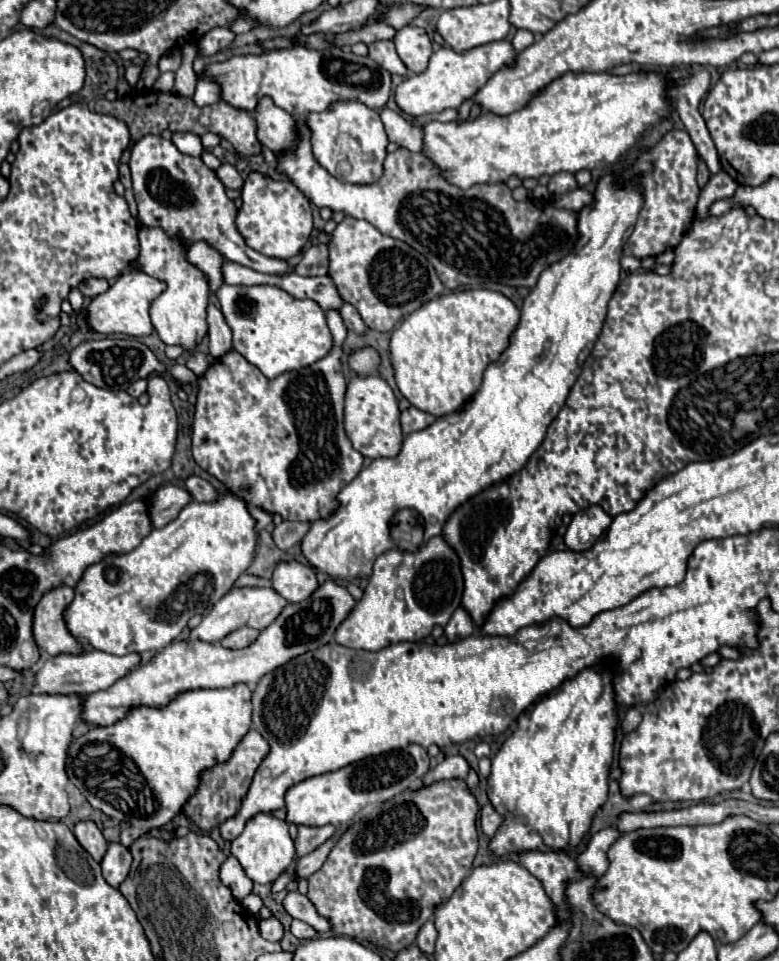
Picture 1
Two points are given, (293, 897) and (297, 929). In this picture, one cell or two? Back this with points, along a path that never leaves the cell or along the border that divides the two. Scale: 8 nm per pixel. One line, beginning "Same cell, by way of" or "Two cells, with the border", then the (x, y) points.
Two cells, with the border (293, 919), (298, 919), (302, 920), (302, 922), (306, 922), (306, 924), (312, 926), (312, 928), (314, 928), (314, 930), (317, 930), (320, 934)

